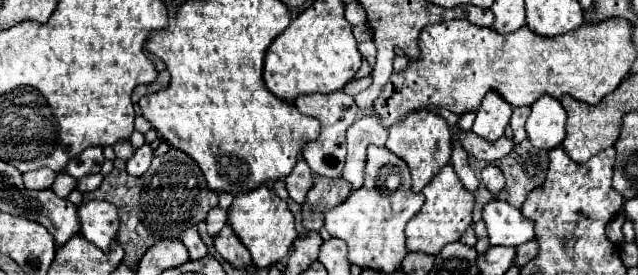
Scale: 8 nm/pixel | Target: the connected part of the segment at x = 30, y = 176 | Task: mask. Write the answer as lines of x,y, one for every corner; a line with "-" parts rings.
41,167
37,171
29,171
29,173
23,173
23,181
25,181
25,187
27,189
49,189
55,181
59,173
53,171
53,169
47,169
47,167

